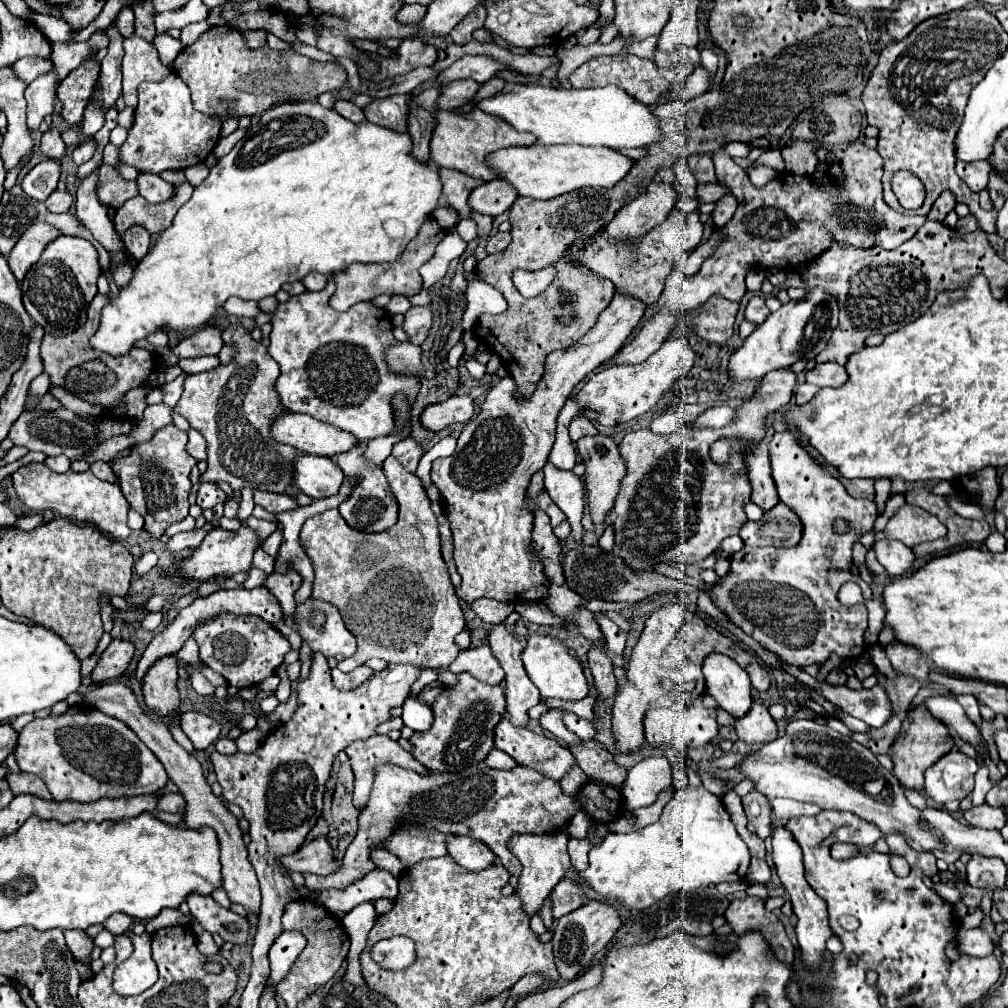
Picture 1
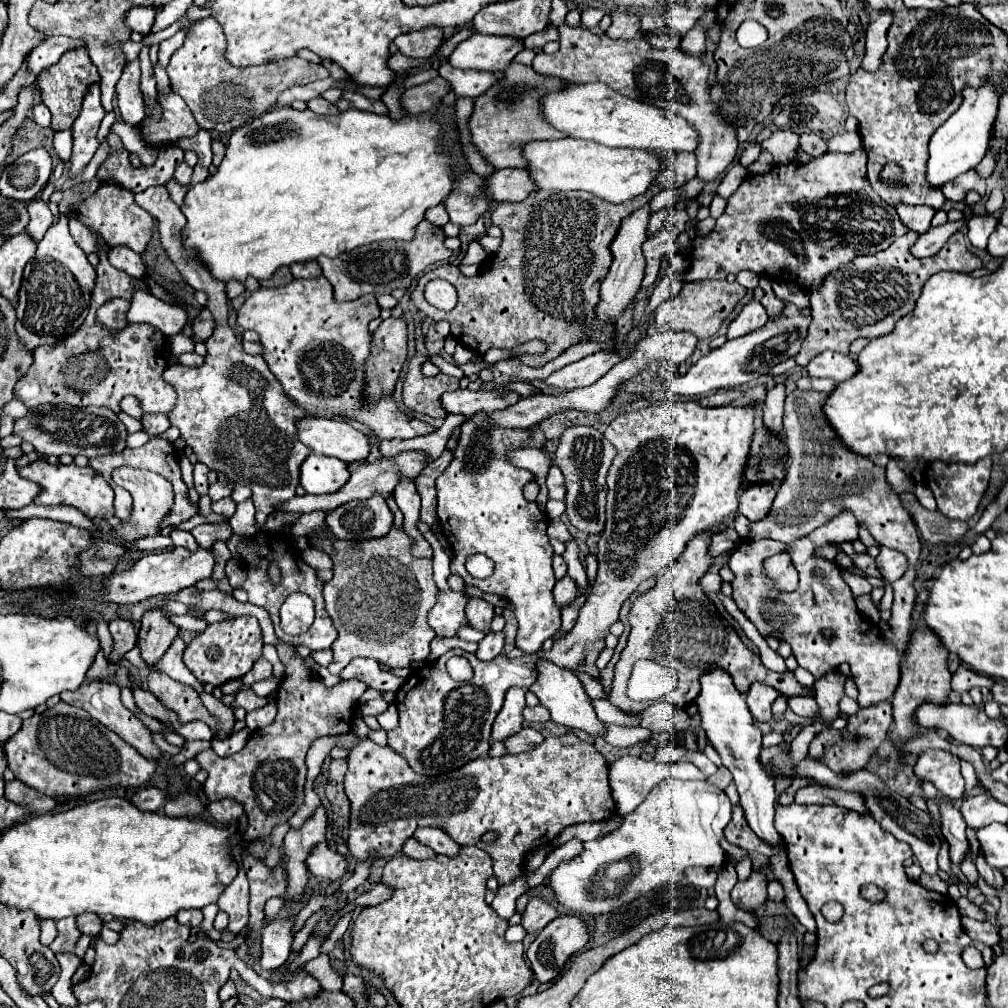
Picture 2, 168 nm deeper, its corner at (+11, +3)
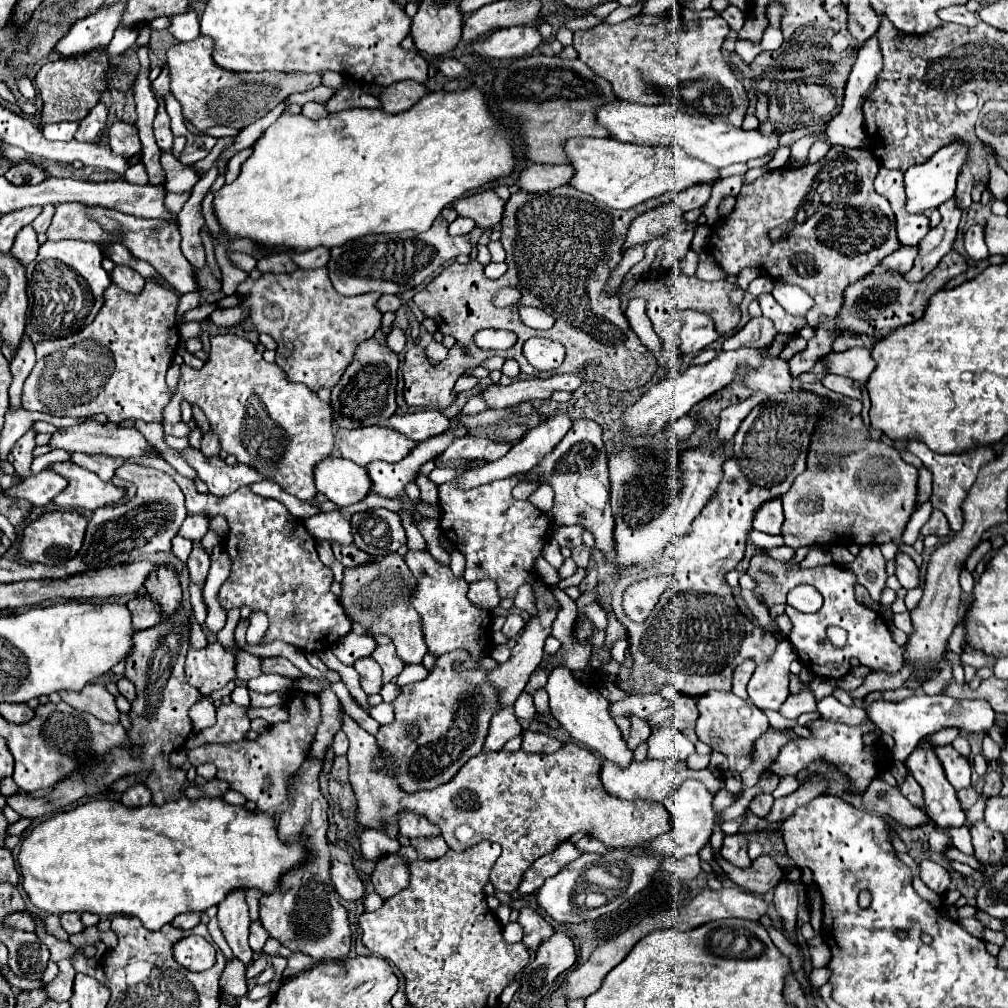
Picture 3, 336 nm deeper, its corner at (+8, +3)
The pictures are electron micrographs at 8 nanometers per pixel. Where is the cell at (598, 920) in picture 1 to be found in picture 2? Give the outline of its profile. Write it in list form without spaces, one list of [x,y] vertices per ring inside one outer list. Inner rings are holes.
[[[564,914],[564,916],[558,916],[554,918],[548,926],[544,926],[538,934],[538,938],[532,942],[532,946],[528,948],[526,956],[528,956],[528,962],[532,964],[532,972],[536,976],[536,980],[540,982],[550,982],[554,980],[566,966],[568,958],[576,952],[580,952],[590,940],[590,930],[588,930],[588,924],[576,916],[576,914]]]

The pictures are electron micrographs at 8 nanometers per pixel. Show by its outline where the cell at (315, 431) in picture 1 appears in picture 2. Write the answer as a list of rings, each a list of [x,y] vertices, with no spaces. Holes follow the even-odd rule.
[[[300,418],[296,420],[296,434],[314,454],[334,456],[342,462],[368,458],[368,438],[354,426],[332,418]]]

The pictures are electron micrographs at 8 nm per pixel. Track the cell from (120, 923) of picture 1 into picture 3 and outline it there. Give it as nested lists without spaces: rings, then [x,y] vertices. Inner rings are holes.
[[[67,912],[67,914],[61,914],[59,918],[61,918],[61,926],[67,930],[67,934],[79,934],[79,932],[83,932],[83,924],[79,920],[79,914]]]

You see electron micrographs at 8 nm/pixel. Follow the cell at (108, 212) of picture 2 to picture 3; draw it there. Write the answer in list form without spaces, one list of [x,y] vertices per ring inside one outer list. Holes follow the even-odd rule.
[[[67,202],[67,204],[57,204],[53,222],[47,230],[47,240],[57,242],[57,240],[67,240],[67,238],[77,238],[77,240],[91,240],[91,242],[105,242],[113,240],[117,242],[115,236],[105,234],[95,220],[89,220],[85,214],[85,206],[79,202]]]

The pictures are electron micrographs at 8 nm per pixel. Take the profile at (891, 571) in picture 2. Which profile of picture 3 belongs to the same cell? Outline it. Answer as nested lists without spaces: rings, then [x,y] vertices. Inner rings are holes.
[[[897,554],[895,556],[895,562],[897,562],[897,580],[901,582],[903,588],[911,590],[911,588],[917,588],[919,586],[919,568],[917,564],[913,562],[913,558],[909,554]]]

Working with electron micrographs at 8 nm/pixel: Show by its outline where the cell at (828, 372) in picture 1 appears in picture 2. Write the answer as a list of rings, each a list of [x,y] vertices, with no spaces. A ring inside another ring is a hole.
[[[822,352],[814,356],[814,360],[806,366],[808,376],[812,378],[832,378],[836,382],[842,382],[858,372],[854,358],[840,356],[834,352]]]

